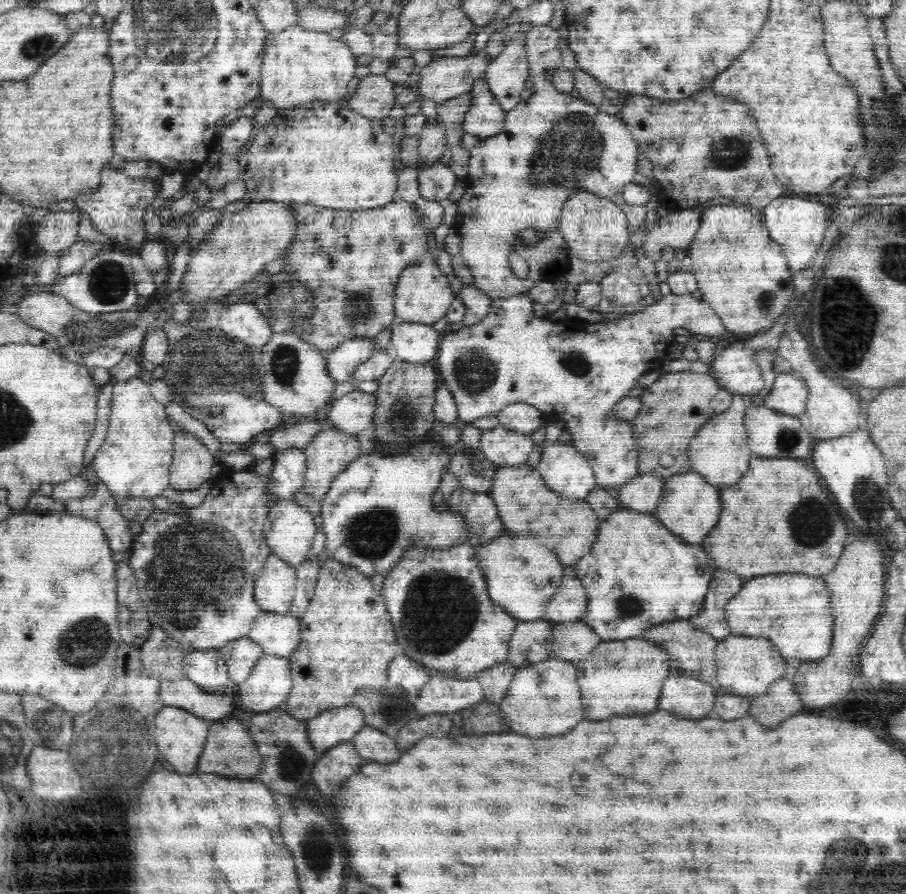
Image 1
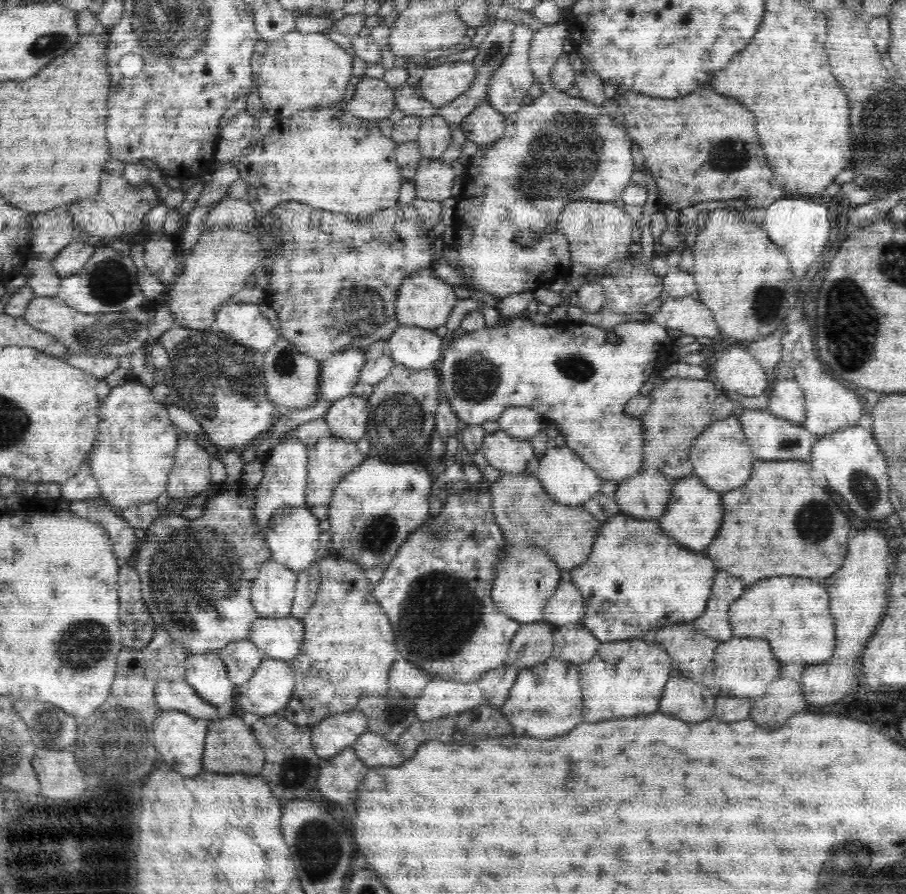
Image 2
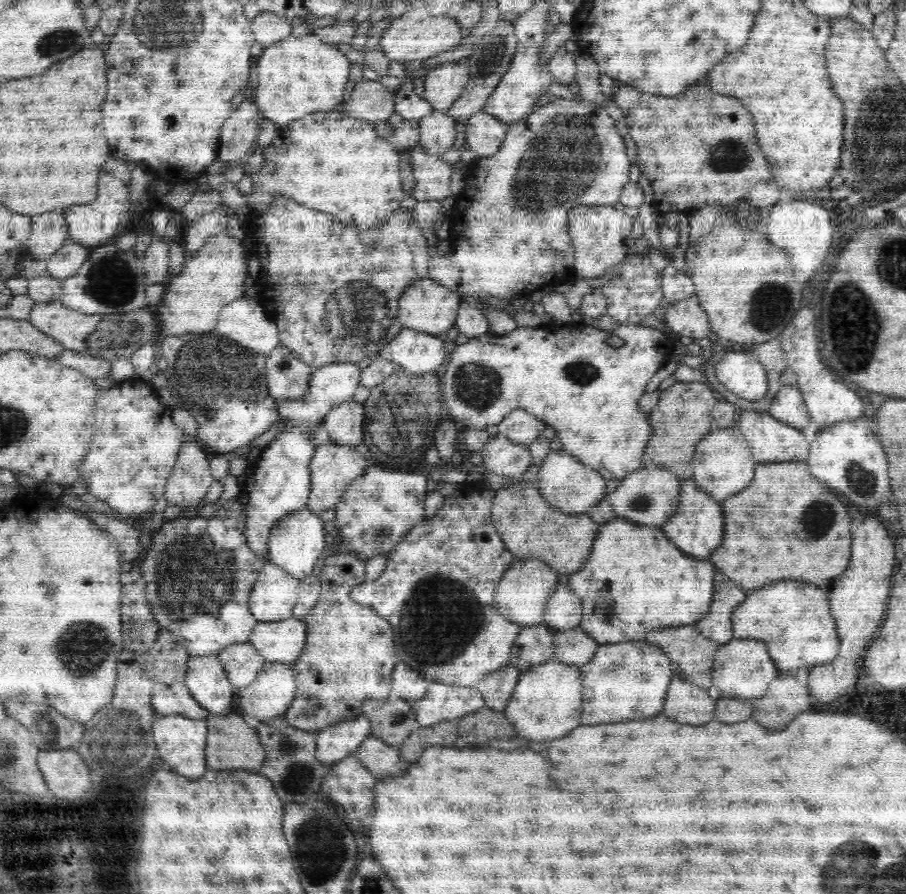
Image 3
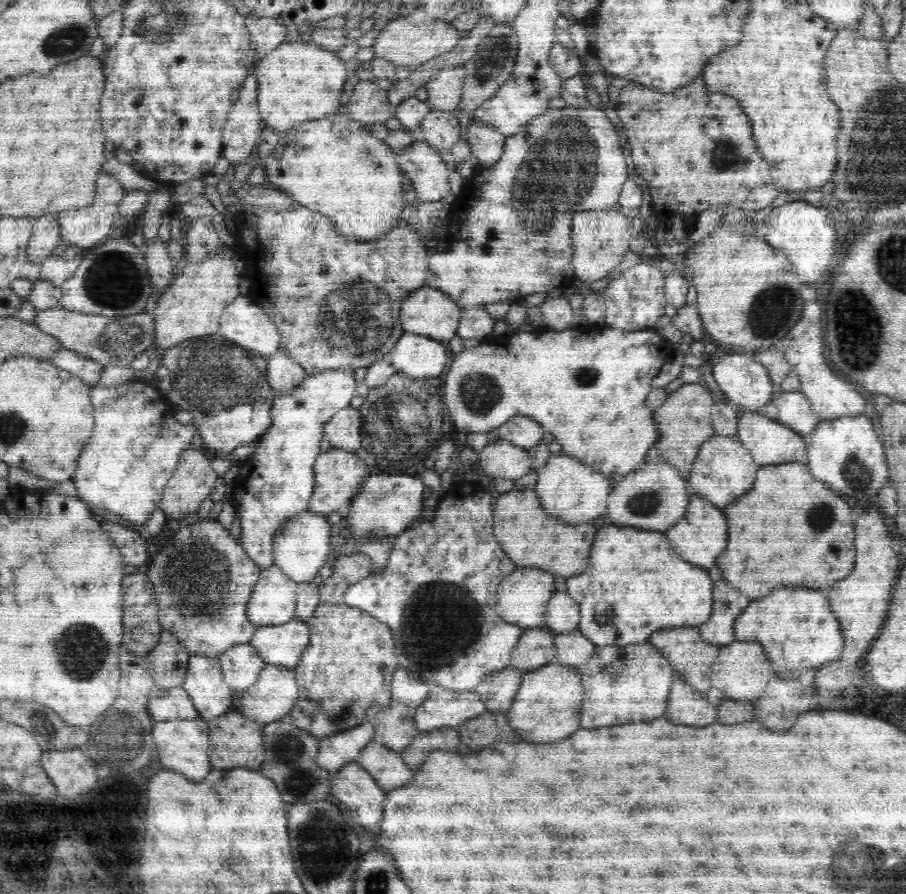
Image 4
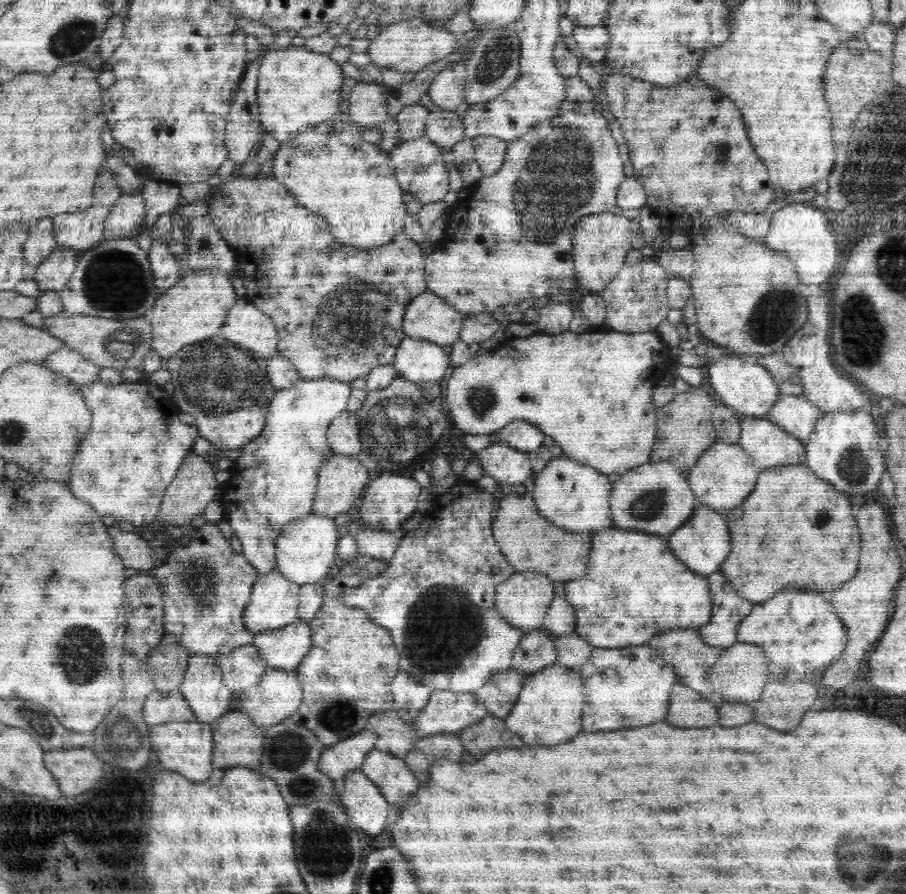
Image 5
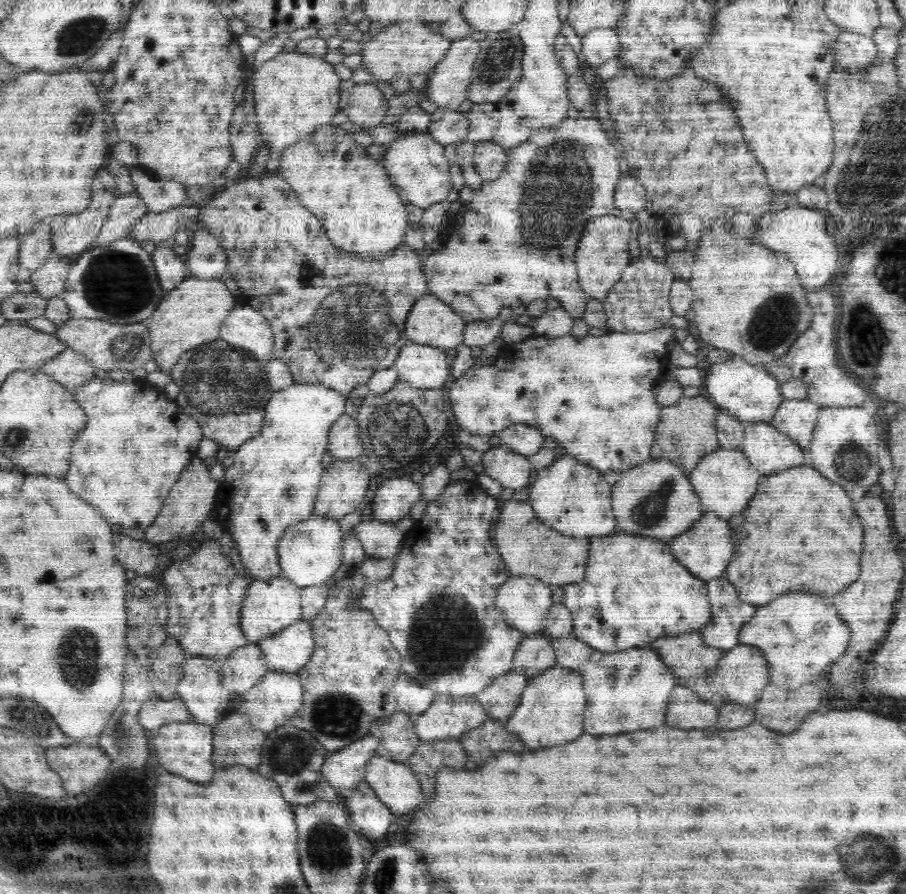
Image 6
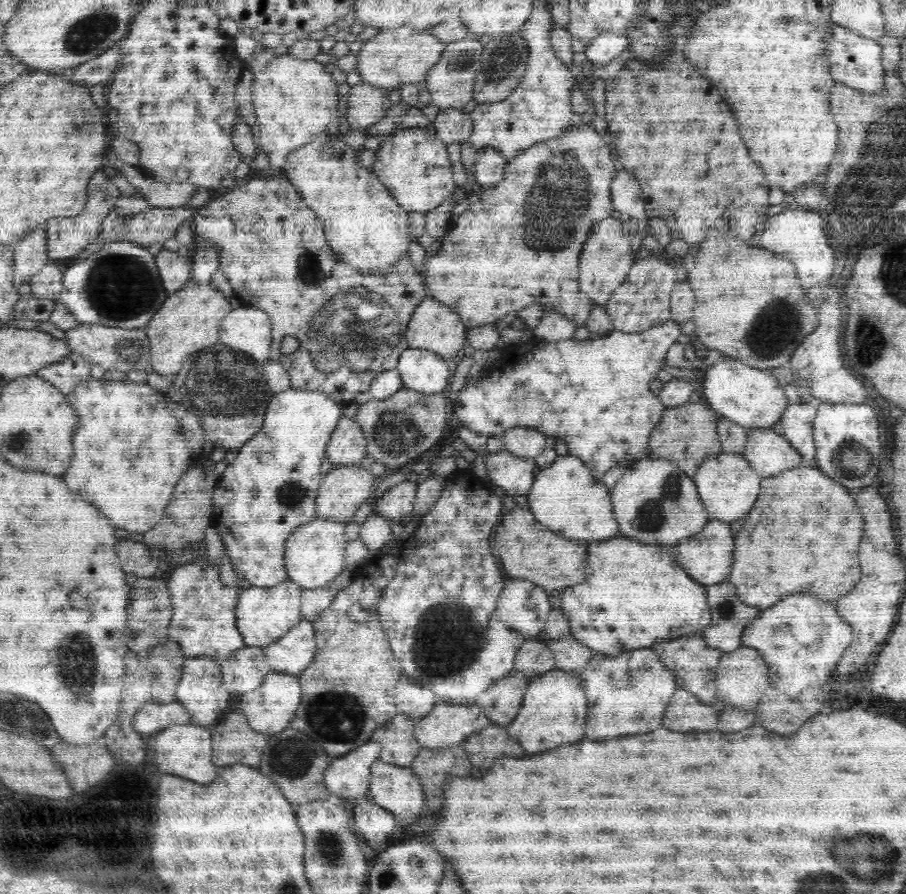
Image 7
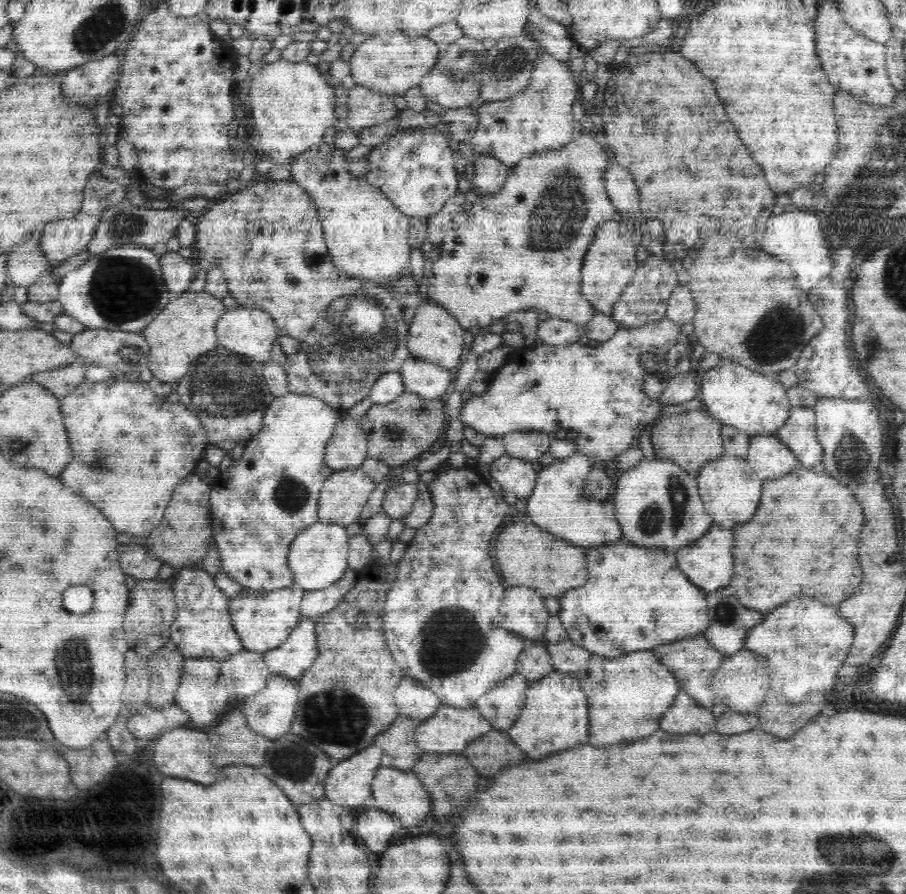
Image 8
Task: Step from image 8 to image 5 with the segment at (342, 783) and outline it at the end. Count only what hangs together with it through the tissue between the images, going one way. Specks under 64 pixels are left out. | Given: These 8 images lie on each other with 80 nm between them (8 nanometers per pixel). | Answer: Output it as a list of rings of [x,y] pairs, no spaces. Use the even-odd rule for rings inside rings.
[[[368,728],[360,734],[325,746],[319,760],[319,769],[330,777],[337,785],[346,780],[354,770],[362,770],[364,758],[372,752],[377,742],[377,734]]]

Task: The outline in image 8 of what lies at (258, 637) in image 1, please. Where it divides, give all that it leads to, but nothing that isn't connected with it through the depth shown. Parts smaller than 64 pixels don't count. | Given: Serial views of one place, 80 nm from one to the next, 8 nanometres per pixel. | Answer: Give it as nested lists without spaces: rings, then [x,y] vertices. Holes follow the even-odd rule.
[[[301,618],[282,646],[263,653],[273,675],[298,680],[318,658],[315,620]]]

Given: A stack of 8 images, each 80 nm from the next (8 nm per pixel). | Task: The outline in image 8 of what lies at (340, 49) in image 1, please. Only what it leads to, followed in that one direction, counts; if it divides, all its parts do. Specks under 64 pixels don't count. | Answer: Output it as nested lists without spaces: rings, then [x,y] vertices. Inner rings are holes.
[[[279,59],[257,68],[250,84],[253,124],[258,130],[259,150],[276,166],[287,166],[310,146],[322,141],[324,132],[336,125],[334,86],[315,65]]]

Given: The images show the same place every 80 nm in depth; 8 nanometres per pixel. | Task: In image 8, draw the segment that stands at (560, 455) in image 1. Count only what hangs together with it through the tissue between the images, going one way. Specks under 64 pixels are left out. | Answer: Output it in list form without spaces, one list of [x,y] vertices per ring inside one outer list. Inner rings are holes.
[[[578,452],[568,458],[555,459],[553,463],[544,466],[537,473],[536,486],[532,496],[527,498],[527,509],[524,512],[536,526],[556,534],[556,538],[586,549],[616,543],[622,538],[612,499],[602,502],[581,495],[582,485],[592,466],[594,459]]]

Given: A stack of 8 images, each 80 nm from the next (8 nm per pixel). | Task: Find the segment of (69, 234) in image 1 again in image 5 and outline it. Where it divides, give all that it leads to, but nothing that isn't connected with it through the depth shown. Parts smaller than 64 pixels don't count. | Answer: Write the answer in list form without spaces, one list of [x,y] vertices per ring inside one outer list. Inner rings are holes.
[[[48,216],[37,219],[35,223],[29,226],[29,237],[23,244],[25,264],[37,267],[57,247],[53,224],[53,217]]]

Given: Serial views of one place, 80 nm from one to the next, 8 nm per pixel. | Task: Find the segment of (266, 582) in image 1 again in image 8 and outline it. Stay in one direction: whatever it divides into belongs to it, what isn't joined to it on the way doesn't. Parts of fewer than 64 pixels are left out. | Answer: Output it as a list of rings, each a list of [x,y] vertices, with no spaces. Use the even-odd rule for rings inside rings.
[[[292,584],[290,588],[270,590],[270,592],[244,591],[228,603],[231,623],[239,634],[242,646],[246,650],[265,653],[286,642],[292,629],[298,624],[301,616],[301,600],[307,590]]]

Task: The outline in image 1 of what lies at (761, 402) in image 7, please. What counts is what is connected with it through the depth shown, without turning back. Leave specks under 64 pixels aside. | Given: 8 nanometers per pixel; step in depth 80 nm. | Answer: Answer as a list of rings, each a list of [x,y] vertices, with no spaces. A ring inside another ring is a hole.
[[[730,346],[710,362],[710,371],[720,388],[740,395],[757,395],[764,378],[753,353],[746,346]]]

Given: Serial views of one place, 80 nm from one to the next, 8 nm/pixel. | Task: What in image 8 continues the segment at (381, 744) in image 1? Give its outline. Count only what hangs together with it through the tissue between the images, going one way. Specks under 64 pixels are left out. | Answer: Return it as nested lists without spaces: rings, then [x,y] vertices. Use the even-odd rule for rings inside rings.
[[[380,767],[373,778],[371,804],[399,820],[403,829],[418,827],[425,821],[431,810],[430,797],[413,771],[398,770],[396,767]]]

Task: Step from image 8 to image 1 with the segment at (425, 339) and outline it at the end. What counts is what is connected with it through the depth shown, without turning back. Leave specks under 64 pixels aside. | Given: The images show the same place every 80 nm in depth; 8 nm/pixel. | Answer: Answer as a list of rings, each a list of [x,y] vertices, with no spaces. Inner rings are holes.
[[[429,251],[418,263],[402,270],[395,291],[395,315],[404,322],[433,325],[446,316],[456,299],[448,279],[435,260],[435,252]]]

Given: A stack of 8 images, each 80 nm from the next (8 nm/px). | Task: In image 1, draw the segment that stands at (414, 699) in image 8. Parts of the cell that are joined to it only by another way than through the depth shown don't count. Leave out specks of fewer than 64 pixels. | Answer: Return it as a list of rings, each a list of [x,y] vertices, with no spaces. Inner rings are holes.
[[[403,654],[396,655],[389,666],[388,685],[401,686],[412,697],[420,694],[420,690],[424,688],[433,673],[431,669],[418,664]]]

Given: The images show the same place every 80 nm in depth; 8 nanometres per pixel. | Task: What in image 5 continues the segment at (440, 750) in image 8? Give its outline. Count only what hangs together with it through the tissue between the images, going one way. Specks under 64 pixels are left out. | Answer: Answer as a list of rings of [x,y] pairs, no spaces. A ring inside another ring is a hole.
[[[432,689],[428,704],[413,715],[413,723],[421,738],[444,732],[458,734],[466,726],[480,722],[488,714],[475,693]]]

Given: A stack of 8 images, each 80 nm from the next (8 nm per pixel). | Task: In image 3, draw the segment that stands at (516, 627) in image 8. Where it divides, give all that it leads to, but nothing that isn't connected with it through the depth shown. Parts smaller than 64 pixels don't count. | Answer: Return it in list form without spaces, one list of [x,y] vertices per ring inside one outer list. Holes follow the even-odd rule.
[[[517,560],[508,568],[504,577],[500,578],[496,587],[495,605],[498,612],[510,622],[522,627],[543,623],[544,608],[550,595],[556,590],[558,573],[541,560]]]

